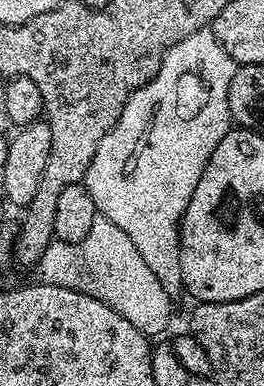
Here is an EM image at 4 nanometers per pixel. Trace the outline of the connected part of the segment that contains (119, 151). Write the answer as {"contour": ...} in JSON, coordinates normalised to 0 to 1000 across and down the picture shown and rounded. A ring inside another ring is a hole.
{"contour":[[[803,75],[742,80],[739,85],[723,85],[723,96],[693,96],[693,106],[667,111],[617,148],[617,168],[602,168],[602,189],[587,189],[587,199],[572,210],[557,210],[557,220],[530,225],[489,254],[443,321],[402,345],[390,365],[375,365],[375,386],[360,386],[360,407],[345,407],[345,427],[330,438],[314,466],[322,487],[345,500],[345,521],[360,521],[379,557],[413,565],[496,614],[496,627],[511,632],[511,642],[523,645],[530,663],[542,666],[561,694],[572,697],[576,707],[587,707],[587,718],[602,723],[602,733],[617,738],[617,749],[652,769],[670,769],[670,762],[689,762],[693,754],[686,668],[678,666],[678,645],[686,642],[686,565],[701,560],[701,544],[723,521],[723,500],[739,500],[739,479],[754,479],[754,459],[769,459],[769,438],[784,427],[784,417],[799,417],[799,396],[814,396],[814,376],[830,376],[830,365],[845,365],[845,355],[875,334],[883,306],[875,303],[875,282],[867,280],[867,233],[875,231],[875,210],[890,199],[898,176],[902,166],[886,163],[883,150],[860,137],[860,127],[845,127],[845,117],[830,117],[830,106]]]}

